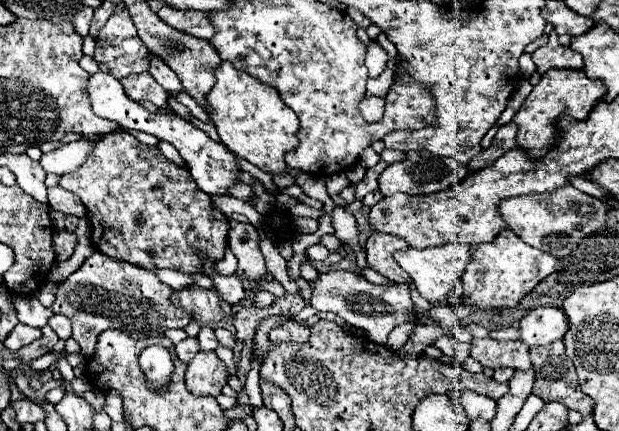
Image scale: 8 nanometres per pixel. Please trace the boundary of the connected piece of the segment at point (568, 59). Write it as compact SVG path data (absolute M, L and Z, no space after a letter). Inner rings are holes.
M554 30L549 35L545 46L537 48L531 56L539 74L547 72L549 68L573 68L573 70L583 68L583 58L575 50L561 46Z

